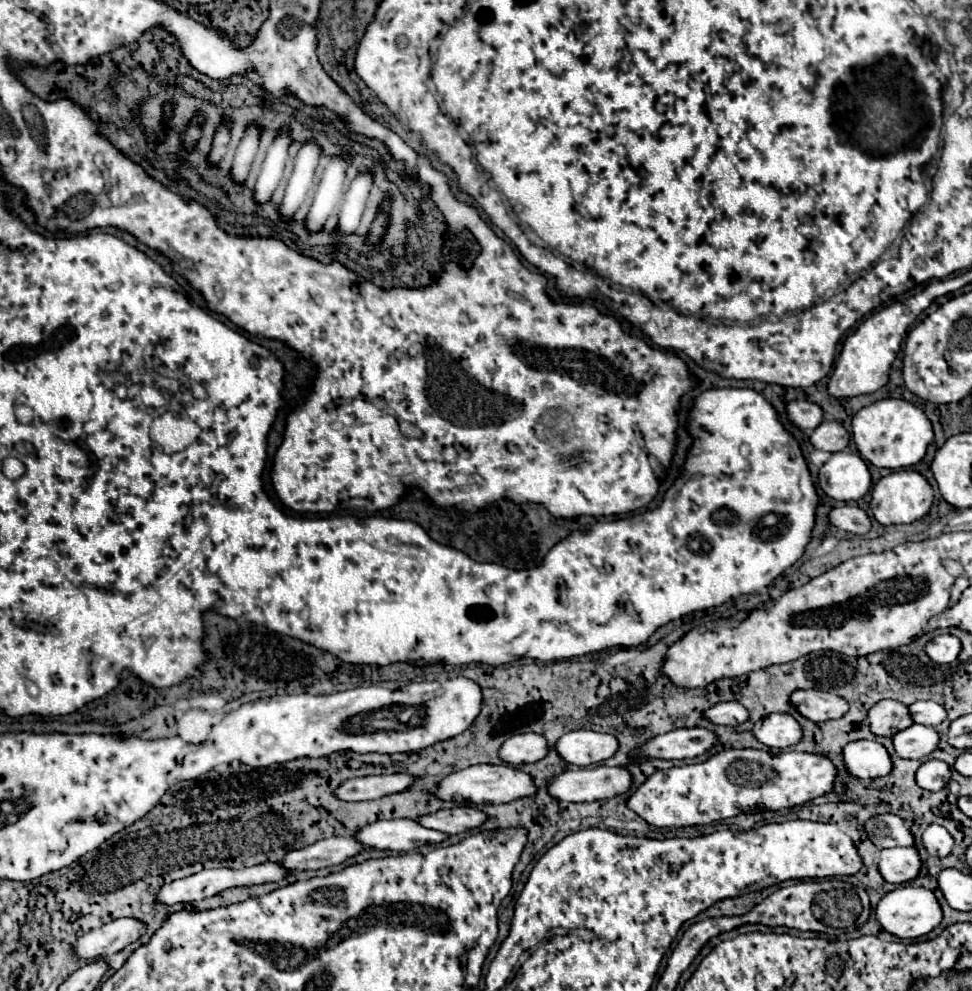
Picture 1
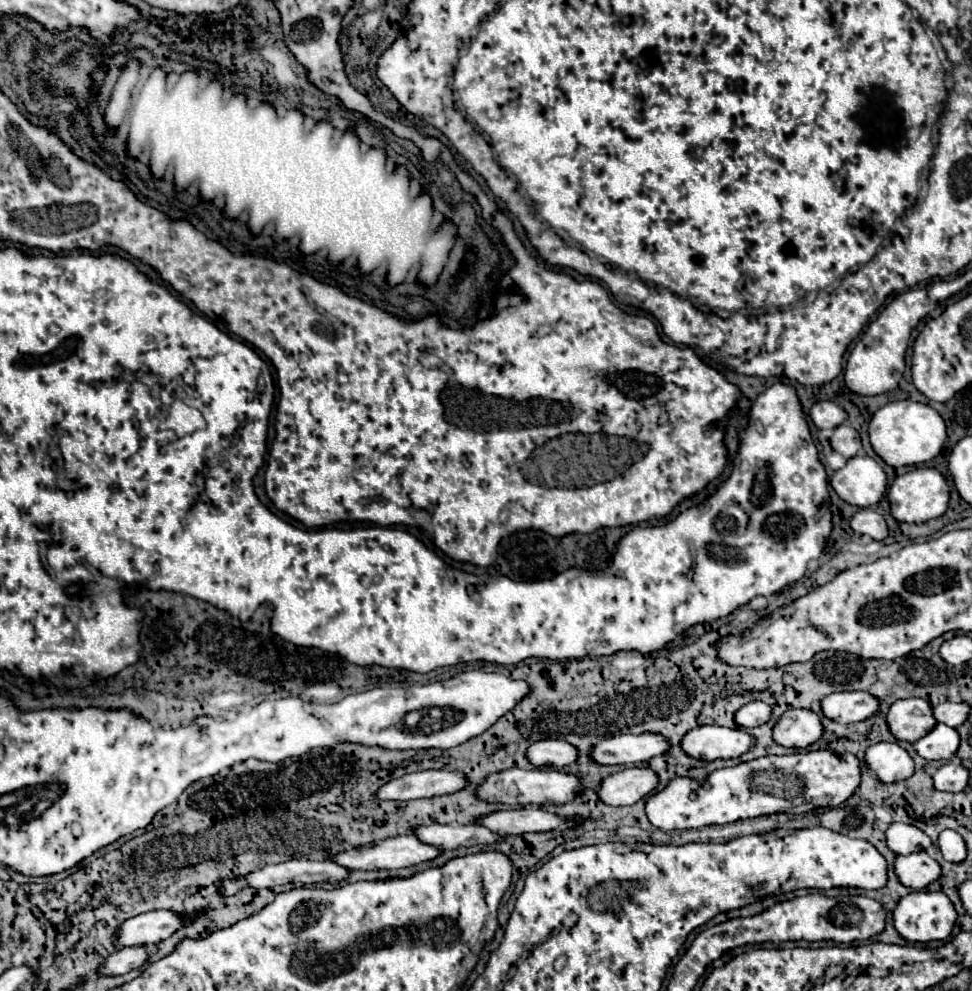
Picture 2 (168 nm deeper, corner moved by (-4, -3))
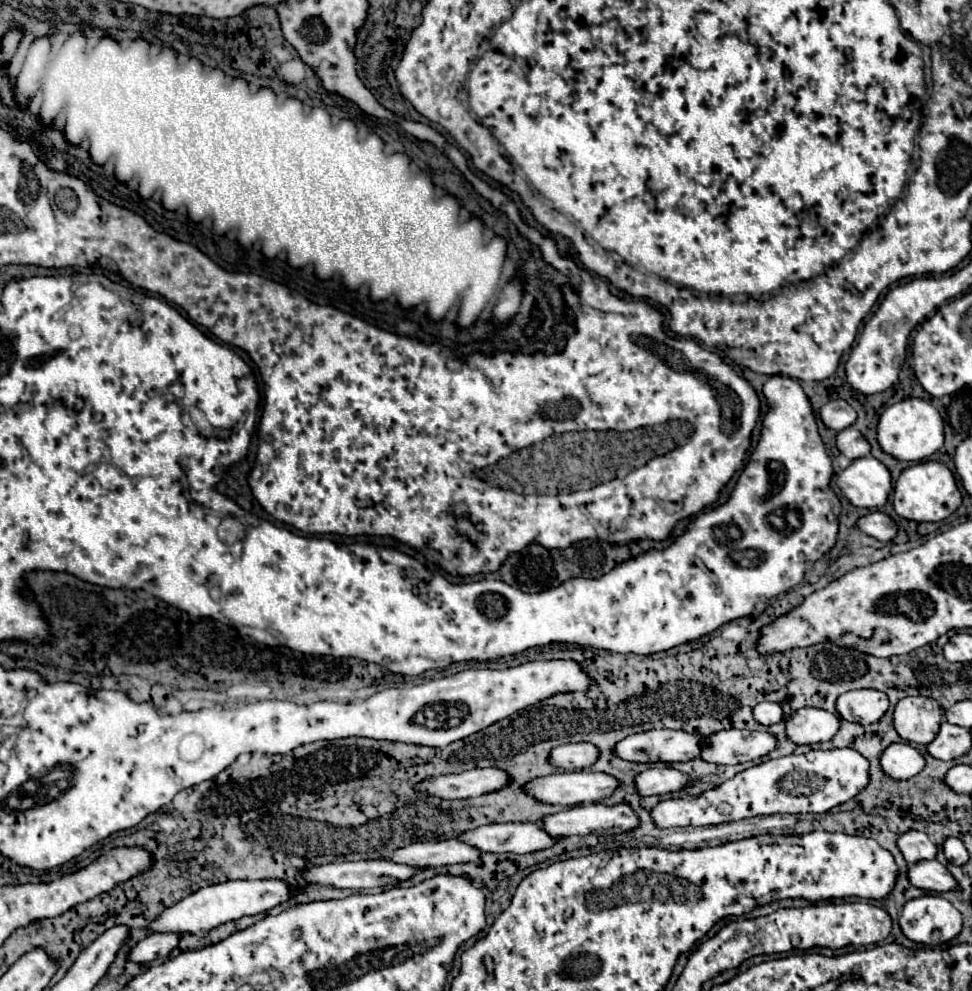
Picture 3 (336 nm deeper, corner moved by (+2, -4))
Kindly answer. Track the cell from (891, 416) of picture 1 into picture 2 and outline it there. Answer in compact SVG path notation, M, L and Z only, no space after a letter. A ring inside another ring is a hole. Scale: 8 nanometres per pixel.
M893 401L881 407L869 423L869 439L875 453L893 467L919 465L931 461L943 449L947 439L943 417L925 403L915 401Z

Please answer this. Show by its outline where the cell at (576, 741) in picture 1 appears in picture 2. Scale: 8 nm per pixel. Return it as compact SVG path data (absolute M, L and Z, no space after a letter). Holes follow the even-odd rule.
M659 733L617 735L601 741L593 749L593 759L601 765L633 765L659 757L671 749L669 741Z

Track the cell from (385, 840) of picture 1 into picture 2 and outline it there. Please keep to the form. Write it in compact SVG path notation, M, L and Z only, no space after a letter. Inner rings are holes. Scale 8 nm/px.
M481 823L473 825L429 825L415 829L415 837L437 845L441 849L459 849L459 847L471 847L471 845L493 845L501 839L499 833L487 829Z

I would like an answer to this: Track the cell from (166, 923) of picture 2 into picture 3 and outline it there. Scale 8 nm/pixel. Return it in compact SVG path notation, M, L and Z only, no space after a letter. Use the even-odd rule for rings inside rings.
M231 880L225 884L207 886L203 890L197 890L195 894L183 898L175 906L163 910L163 914L155 916L149 922L149 932L173 932L173 934L205 934L215 926L221 926L229 920L239 920L243 916L259 914L265 910L271 910L279 902L287 900L291 896L291 890L281 880Z

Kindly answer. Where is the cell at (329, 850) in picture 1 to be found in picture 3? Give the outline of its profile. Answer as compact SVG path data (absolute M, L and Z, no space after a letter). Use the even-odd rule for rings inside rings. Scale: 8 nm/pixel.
M443 840L443 842L413 842L403 846L403 850L395 850L385 860L423 868L423 866L445 866L457 862L475 862L481 856L481 850L463 844L459 840Z

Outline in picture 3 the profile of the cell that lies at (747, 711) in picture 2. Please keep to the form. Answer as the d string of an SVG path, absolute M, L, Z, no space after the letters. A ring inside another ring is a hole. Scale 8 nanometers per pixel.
M761 702L753 710L753 718L755 718L755 722L759 722L763 726L771 726L771 724L777 724L783 720L783 712L781 712L781 706L775 702Z

